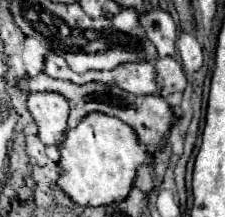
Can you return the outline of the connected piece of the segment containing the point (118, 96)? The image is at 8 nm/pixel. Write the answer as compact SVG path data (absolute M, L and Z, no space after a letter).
M37 75L37 77L21 77L17 81L17 87L25 93L37 93L37 91L53 91L53 93L61 93L67 103L69 103L69 127L75 127L89 111L105 111L107 115L117 115L121 121L125 121L137 135L139 143L143 143L145 147L153 147L157 149L165 135L169 133L171 121L173 121L173 113L169 103L159 97L159 95L129 95L127 91L119 89L119 87L109 87L105 83L87 83L87 85L77 85L71 81L61 81L61 79L53 79L47 75Z

